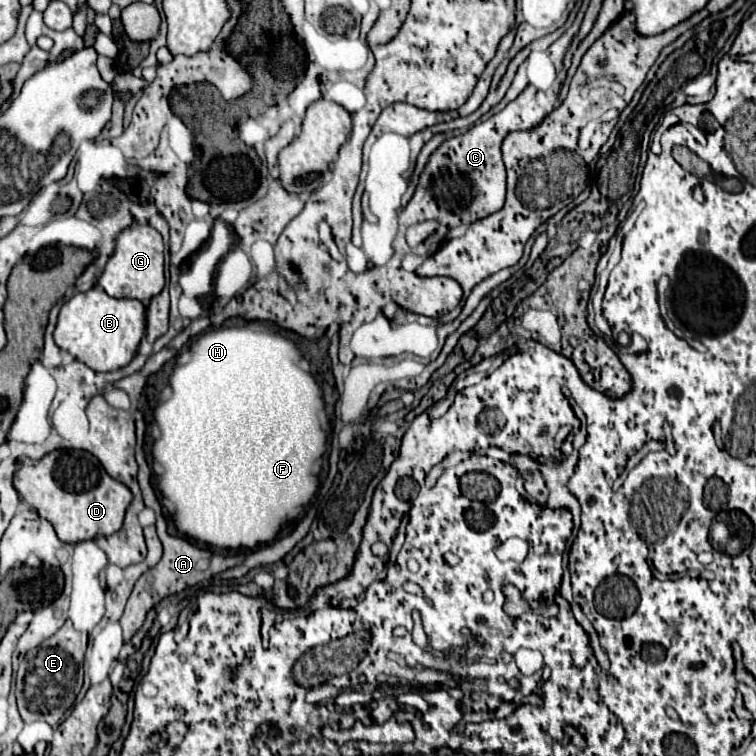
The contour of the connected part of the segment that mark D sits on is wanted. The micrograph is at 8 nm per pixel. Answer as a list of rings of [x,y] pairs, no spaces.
[[[56,450],[34,466],[20,466],[14,472],[14,488],[22,500],[54,526],[58,538],[66,544],[118,532],[122,528],[124,512],[132,502],[132,492],[122,482],[110,478],[98,458],[84,450]]]

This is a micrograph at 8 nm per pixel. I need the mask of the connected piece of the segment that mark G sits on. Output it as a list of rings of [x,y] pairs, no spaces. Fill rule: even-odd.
[[[134,224],[128,230],[120,232],[116,252],[106,262],[106,268],[98,280],[104,292],[112,298],[136,298],[150,300],[160,294],[164,288],[164,242],[162,234],[150,224]]]

